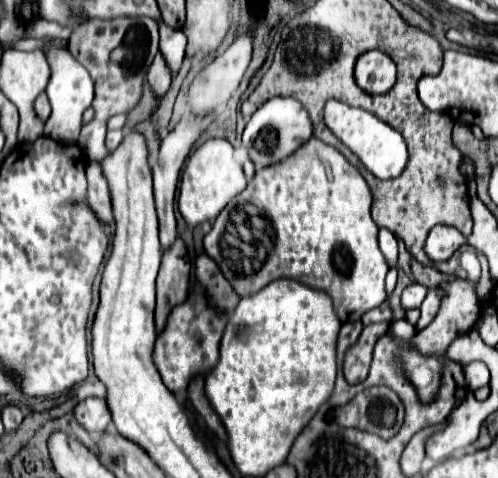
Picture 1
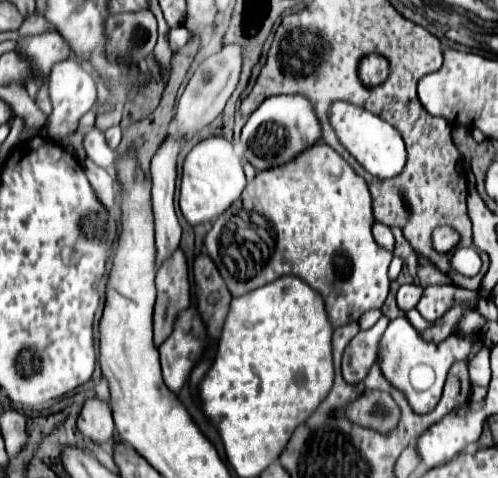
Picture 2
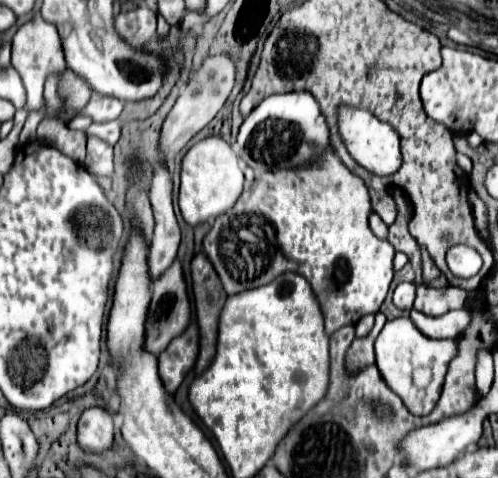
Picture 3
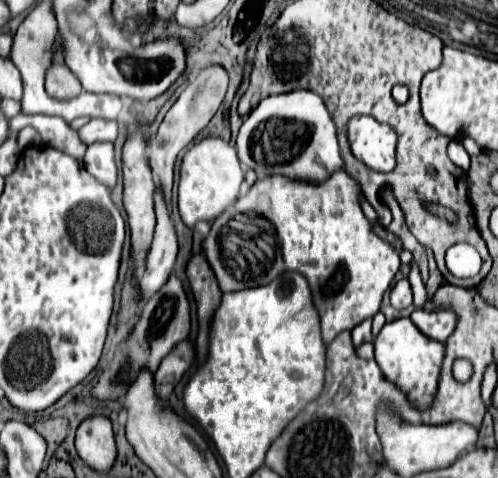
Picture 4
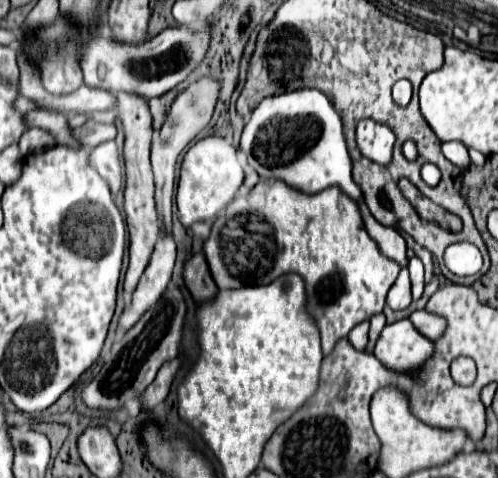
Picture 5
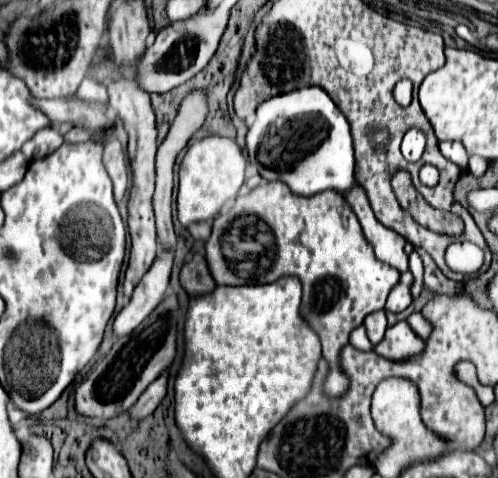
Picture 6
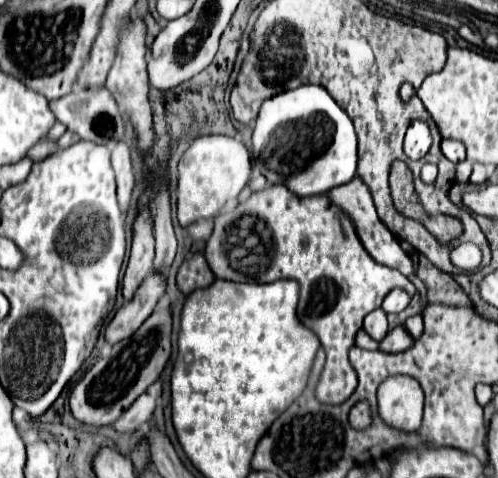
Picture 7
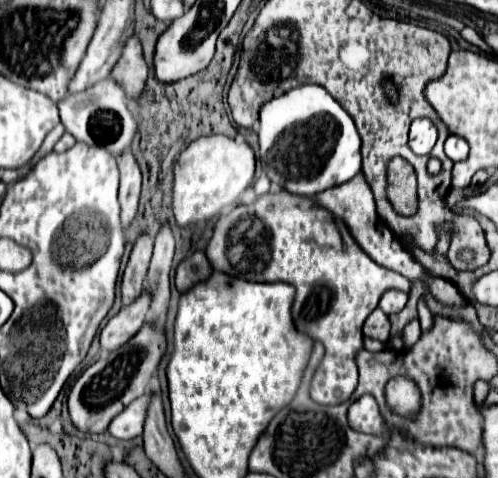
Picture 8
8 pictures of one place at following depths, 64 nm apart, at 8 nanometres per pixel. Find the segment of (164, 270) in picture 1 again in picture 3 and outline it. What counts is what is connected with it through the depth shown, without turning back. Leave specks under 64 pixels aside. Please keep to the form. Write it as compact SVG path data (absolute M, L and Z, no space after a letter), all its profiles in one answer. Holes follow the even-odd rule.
M176 258L172 262L172 268L168 268L168 272L162 272L160 280L156 280L156 284L152 286L152 304L150 304L148 322L146 322L146 350L150 350L152 354L158 356L174 336L184 332L188 322L190 322L188 288L186 288L182 264Z

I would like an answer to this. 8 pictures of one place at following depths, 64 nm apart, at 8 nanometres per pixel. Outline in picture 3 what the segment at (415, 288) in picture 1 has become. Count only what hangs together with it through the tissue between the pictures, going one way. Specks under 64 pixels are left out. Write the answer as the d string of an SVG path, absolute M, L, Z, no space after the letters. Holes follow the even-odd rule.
M402 282L396 286L394 290L394 304L402 310L410 310L412 304L414 304L414 298L416 298L416 284L410 284L410 282Z

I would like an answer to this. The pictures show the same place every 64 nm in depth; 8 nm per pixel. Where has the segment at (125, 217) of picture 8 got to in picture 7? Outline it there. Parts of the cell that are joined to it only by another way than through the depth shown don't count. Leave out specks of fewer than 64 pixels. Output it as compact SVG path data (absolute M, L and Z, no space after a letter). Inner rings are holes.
M120 142L112 148L112 168L116 174L116 194L120 210L126 212L132 200L132 188L134 188L134 168L130 160L130 148Z

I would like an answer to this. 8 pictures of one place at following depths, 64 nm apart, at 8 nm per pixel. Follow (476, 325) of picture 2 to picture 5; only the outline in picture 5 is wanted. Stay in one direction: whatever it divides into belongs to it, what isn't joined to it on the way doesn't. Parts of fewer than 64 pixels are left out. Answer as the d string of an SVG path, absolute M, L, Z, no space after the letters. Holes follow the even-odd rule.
M416 310L416 312L412 312L410 322L416 326L416 330L418 330L420 334L424 334L424 336L430 338L430 340L434 340L436 336L442 336L444 326L446 326L446 322L444 322L442 316L430 314L430 312L426 312L426 310Z

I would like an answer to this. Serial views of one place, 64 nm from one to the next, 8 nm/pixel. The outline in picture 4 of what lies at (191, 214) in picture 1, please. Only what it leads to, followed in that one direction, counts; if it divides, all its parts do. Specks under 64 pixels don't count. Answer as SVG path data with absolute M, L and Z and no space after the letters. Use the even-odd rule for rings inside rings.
M204 138L196 142L184 154L182 170L180 170L178 208L184 224L192 228L200 220L212 222L216 216L220 216L220 212L224 212L228 206L236 202L242 180L244 180L244 172L240 168L240 160L236 156L234 146L230 146L222 138Z

